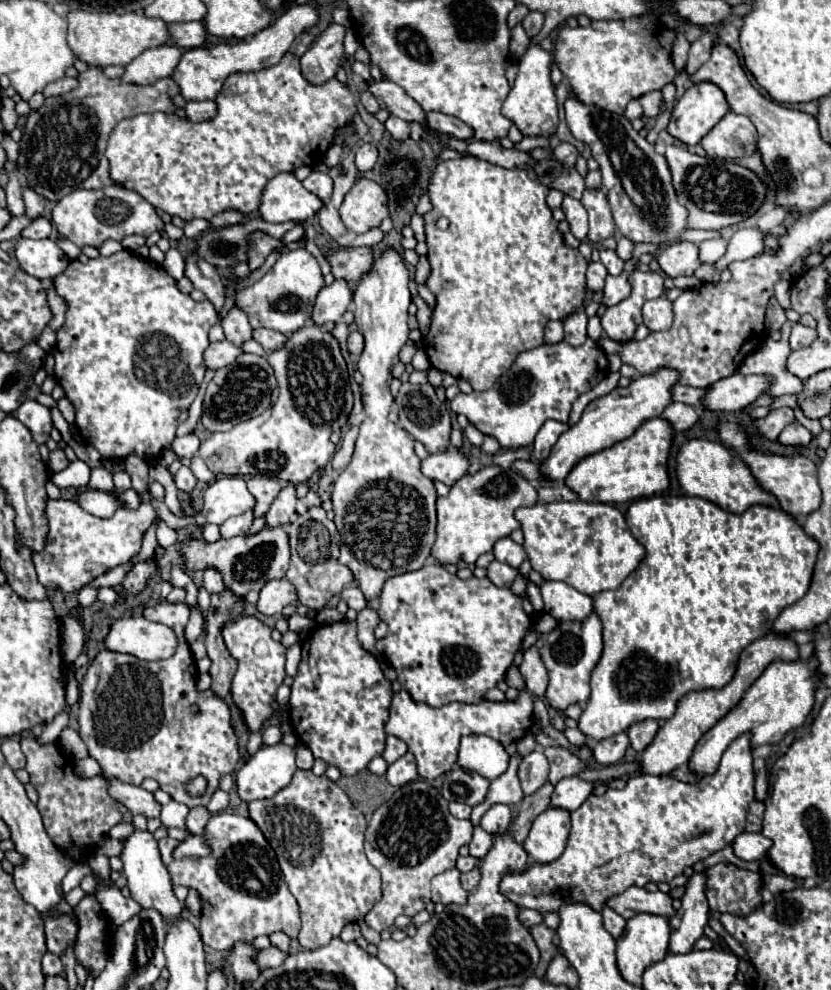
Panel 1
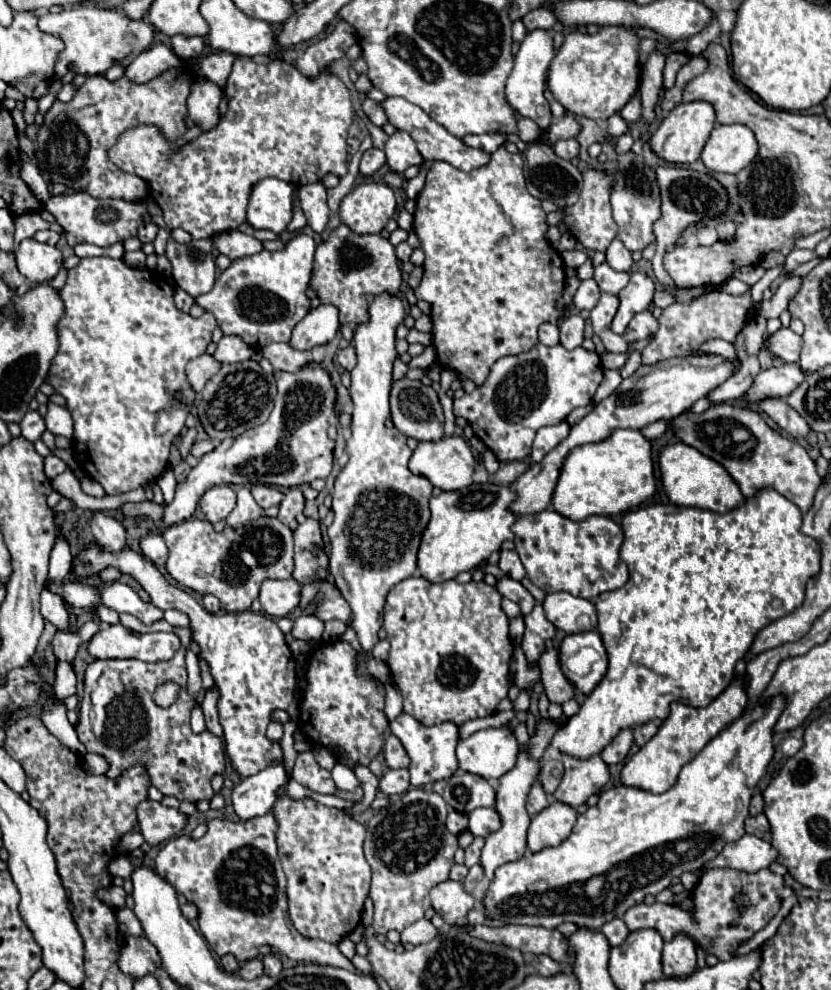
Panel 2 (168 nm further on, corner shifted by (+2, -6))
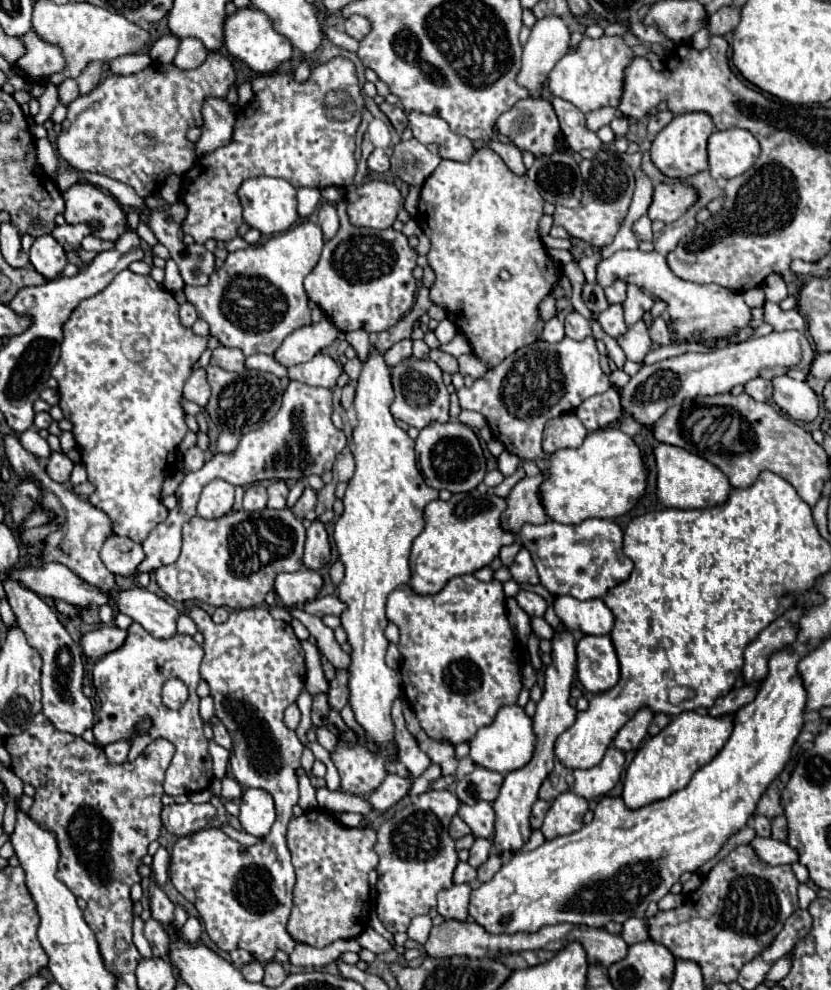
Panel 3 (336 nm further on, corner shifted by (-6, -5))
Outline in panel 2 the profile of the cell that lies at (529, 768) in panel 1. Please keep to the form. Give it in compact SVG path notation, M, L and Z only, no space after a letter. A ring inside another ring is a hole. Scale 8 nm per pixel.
M535 780L533 786L531 786L531 790L529 790L529 796L527 796L527 812L529 812L531 818L533 818L537 812L541 812L541 810L547 808L547 806L549 806L547 794L545 794L541 782Z

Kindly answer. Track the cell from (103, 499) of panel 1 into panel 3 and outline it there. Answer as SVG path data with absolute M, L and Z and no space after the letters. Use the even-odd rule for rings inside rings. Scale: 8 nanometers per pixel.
M113 535L105 541L101 549L101 559L111 573L121 577L133 577L135 569L145 559L145 553L141 545L131 541L129 537Z

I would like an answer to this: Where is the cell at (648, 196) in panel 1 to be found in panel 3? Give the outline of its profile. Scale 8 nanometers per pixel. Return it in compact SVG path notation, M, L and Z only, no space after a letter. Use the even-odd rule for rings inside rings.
M641 217L635 225L633 225L633 233L639 241L651 241L653 231L651 231L651 219L649 217Z

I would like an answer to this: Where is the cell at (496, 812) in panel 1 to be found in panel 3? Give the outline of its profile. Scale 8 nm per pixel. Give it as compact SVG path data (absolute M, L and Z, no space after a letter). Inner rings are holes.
M479 801L475 805L461 803L459 817L469 825L475 837L491 837L495 831L495 811L487 801Z

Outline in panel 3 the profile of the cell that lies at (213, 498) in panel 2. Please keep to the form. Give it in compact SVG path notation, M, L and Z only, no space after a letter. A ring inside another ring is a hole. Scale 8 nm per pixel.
M211 481L205 485L199 505L197 505L197 515L203 519L217 519L223 517L231 511L233 507L233 491L235 487L229 485L227 481Z

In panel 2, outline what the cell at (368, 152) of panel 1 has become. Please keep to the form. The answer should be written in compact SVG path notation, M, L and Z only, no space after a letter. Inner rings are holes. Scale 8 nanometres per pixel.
M369 148L361 158L361 174L371 176L385 164L385 152L379 148Z

